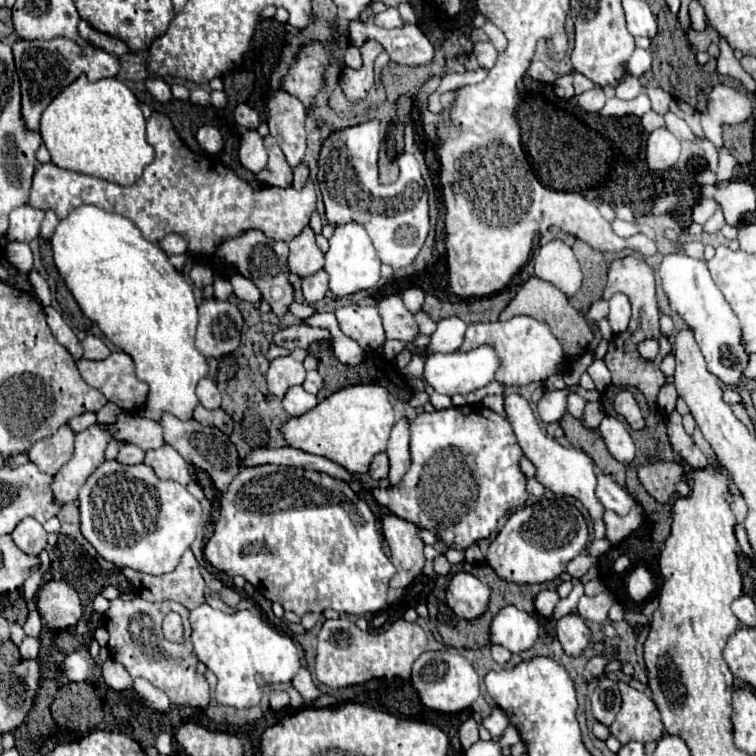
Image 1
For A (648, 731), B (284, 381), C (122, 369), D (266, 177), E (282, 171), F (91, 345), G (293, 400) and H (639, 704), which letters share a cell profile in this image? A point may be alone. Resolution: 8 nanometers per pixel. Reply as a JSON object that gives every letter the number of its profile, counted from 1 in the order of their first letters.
{"A":1,"B":2,"C":3,"D":4,"E":4,"F":5,"G":6,"H":1}

